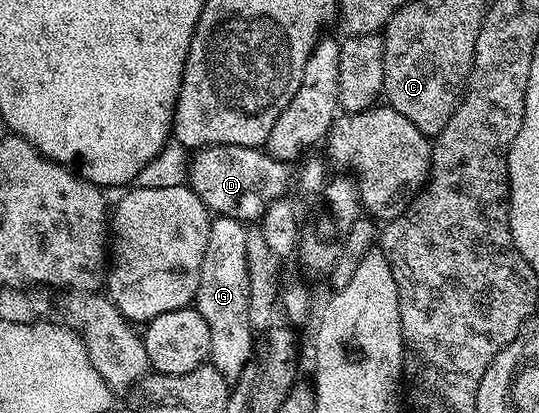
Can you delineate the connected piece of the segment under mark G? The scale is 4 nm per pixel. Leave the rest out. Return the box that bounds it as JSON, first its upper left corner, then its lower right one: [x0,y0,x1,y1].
[194,217,254,380]

